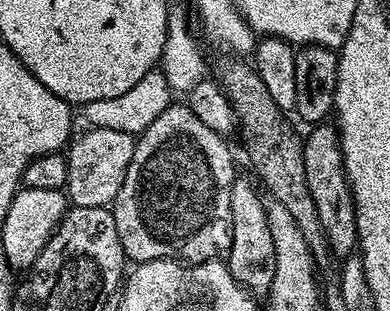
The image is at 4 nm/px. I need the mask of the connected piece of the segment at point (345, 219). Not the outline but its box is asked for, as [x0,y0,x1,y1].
[303,123,357,258]

